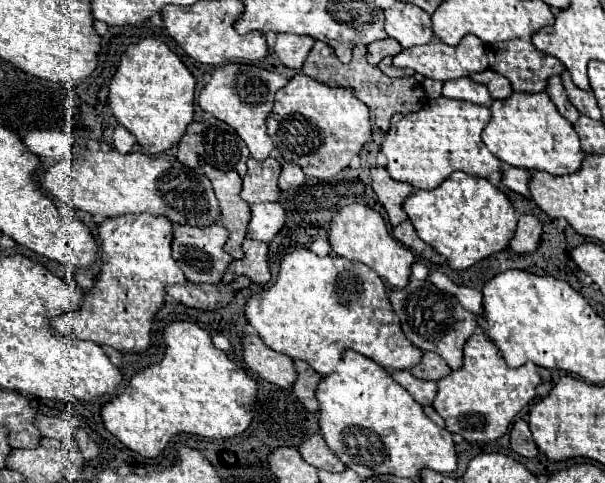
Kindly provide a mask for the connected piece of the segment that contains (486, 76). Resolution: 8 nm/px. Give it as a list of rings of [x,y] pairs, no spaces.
[[[486,70],[486,72],[474,74],[470,78],[474,82],[478,82],[478,84],[484,84],[490,90],[490,94],[492,94],[494,100],[506,100],[506,98],[512,96],[510,82],[504,76],[498,76],[498,72],[494,72],[494,70]]]

